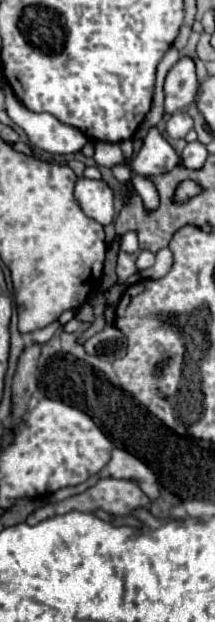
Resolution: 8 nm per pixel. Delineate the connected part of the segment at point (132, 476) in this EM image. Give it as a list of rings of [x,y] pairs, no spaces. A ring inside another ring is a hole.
[[[113,449],[113,455],[111,455],[111,461],[97,473],[93,475],[83,487],[91,487],[93,483],[97,483],[99,479],[103,477],[111,477],[111,479],[129,479],[133,483],[137,483],[141,487],[141,491],[151,499],[155,501],[159,497],[159,485],[157,485],[157,479],[155,479],[155,473],[145,465],[141,463],[139,459],[135,459],[133,455],[129,455],[127,451],[123,449]]]

